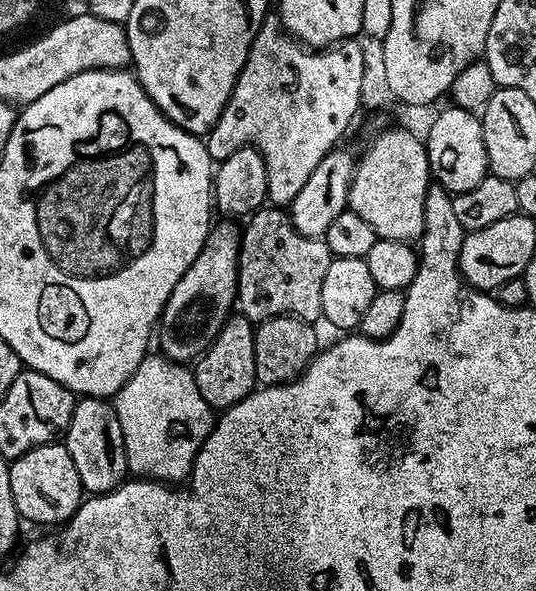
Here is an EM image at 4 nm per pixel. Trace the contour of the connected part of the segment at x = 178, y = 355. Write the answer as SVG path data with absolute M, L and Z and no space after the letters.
M220 221L215 223L214 229L204 241L202 252L196 257L194 264L190 264L182 280L174 284L174 292L170 292L168 303L160 313L159 353L172 362L188 364L199 359L233 313L236 300L236 263L240 257L240 247L237 235L231 234L232 226L228 223L231 221Z

